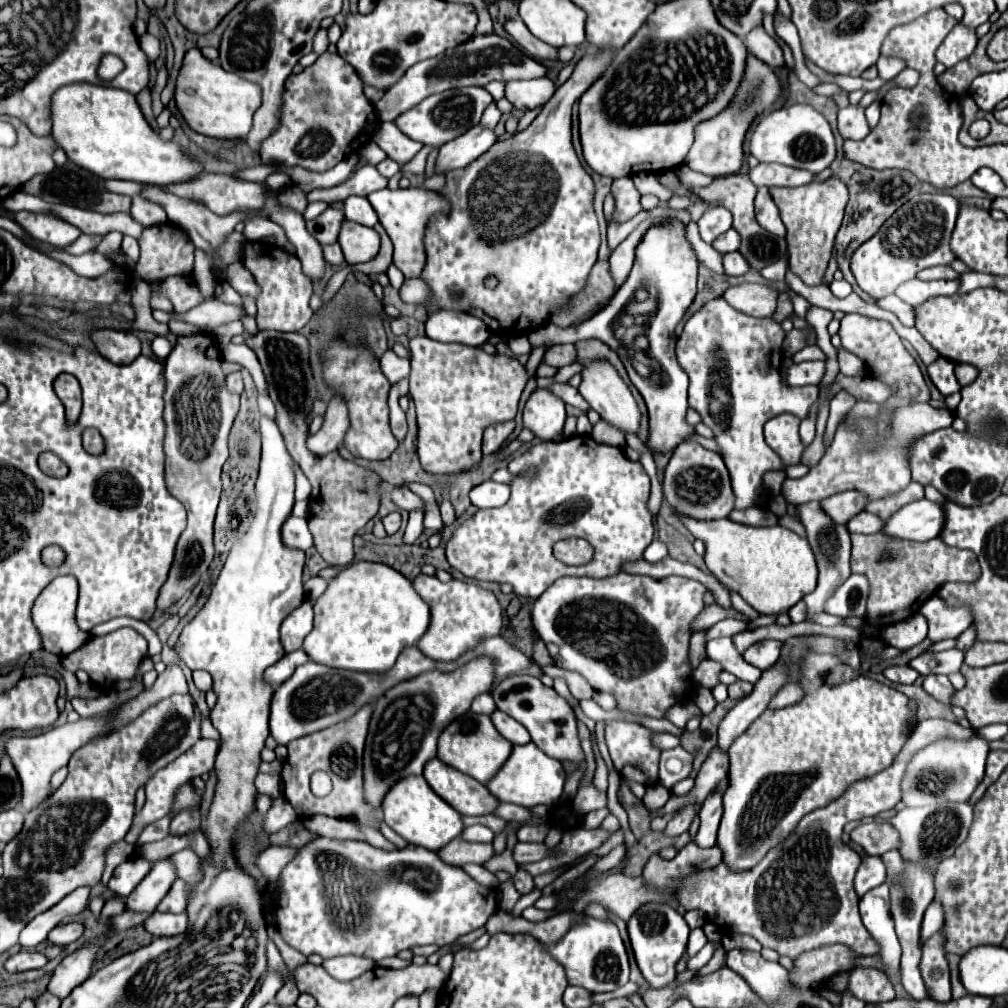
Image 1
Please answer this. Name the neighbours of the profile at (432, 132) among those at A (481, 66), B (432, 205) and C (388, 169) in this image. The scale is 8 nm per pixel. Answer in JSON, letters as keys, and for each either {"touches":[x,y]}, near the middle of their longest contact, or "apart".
{"A":{"touches":[438,93]},"B":"apart","C":"apart"}

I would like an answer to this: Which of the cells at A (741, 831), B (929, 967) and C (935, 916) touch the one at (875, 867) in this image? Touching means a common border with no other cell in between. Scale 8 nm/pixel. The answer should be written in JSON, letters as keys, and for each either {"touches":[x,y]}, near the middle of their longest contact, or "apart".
{"A":"apart","B":"apart","C":"apart"}

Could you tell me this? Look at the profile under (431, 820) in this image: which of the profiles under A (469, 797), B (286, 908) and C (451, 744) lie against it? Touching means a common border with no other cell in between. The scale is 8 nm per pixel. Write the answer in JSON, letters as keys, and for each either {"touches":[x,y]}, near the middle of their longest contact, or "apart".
{"A":{"touches":[441,797]},"B":{"touches":[422,847]},"C":"apart"}

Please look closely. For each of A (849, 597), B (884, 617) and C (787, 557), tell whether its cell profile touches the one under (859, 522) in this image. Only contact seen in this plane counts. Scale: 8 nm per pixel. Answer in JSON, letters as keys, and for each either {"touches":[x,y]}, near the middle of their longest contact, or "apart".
{"A":"apart","B":{"touches":[866,534]},"C":"apart"}

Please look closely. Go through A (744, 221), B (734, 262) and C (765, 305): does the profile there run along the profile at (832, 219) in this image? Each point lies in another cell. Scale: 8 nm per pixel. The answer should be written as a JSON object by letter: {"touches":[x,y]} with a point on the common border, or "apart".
{"A":{"touches":[786,245]},"B":"apart","C":"apart"}

